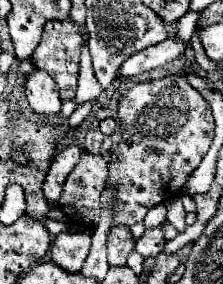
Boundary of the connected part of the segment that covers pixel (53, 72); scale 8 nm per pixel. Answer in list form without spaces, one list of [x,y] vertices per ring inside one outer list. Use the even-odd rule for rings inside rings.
[[[70,19],[48,21],[44,25],[42,39],[30,57],[30,61],[34,63],[36,69],[46,71],[56,81],[62,99],[74,99],[74,95],[76,95],[76,83],[78,83],[78,71],[80,71],[80,47],[82,47],[84,39],[86,39],[86,29],[76,25]]]

